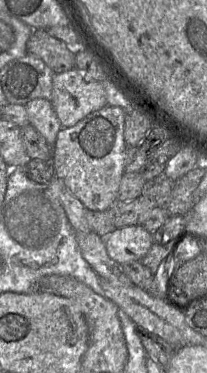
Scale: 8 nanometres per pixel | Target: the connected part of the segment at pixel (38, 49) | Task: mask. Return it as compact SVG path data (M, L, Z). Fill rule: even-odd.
M33 30L26 43L27 53L40 58L54 73L68 71L75 67L75 53L63 41L49 35L46 30Z

